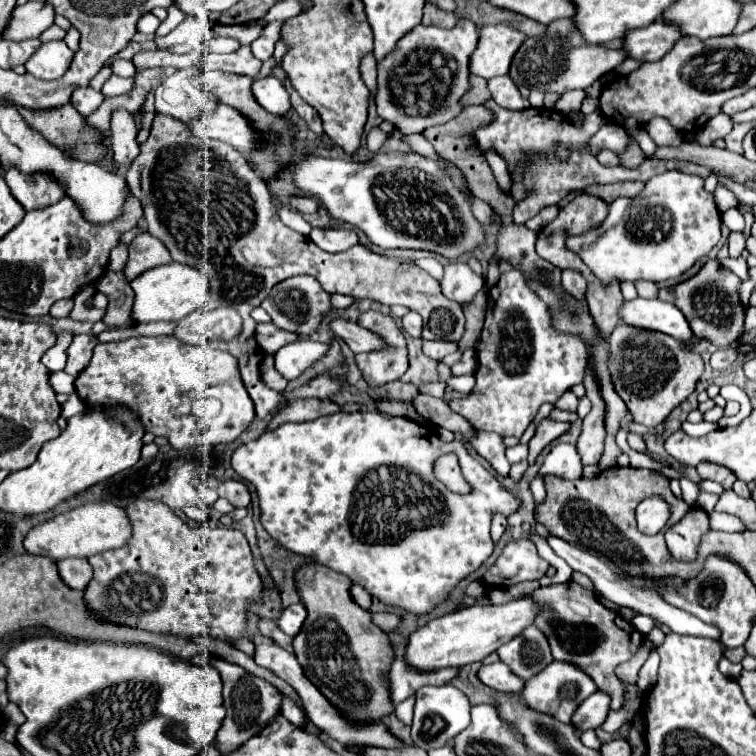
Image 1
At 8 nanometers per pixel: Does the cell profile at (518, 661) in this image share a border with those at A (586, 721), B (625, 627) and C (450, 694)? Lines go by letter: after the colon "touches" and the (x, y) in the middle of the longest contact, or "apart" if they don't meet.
A: apart
B: touches (547, 639)
C: apart

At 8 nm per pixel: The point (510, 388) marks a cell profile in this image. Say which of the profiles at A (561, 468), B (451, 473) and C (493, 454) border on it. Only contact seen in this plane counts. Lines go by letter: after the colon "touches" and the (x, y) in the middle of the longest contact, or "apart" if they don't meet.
A: apart
B: apart
C: touches (488, 431)

